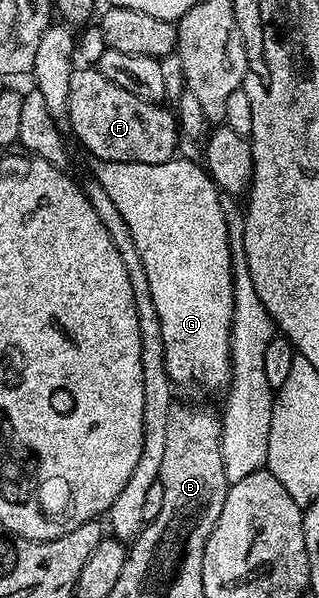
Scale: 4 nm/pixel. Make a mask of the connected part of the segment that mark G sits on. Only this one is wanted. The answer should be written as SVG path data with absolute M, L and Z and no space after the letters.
M175 156L169 158L167 162L160 164L136 164L135 162L103 162L101 160L93 163L93 181L108 192L112 204L116 204L116 209L120 211L120 216L124 216L124 224L128 224L128 229L132 232L132 240L136 240L136 252L140 252L140 260L144 260L144 272L148 272L148 292L152 292L152 304L156 304L156 316L160 316L160 332L164 332L164 356L166 357L166 367L171 383L175 387L183 386L186 390L222 390L225 391L230 384L230 329L232 328L232 312L234 311L234 289L232 280L232 256L230 255L230 226L226 223L226 210L222 207L224 201L213 180L201 165L189 162L186 158Z

